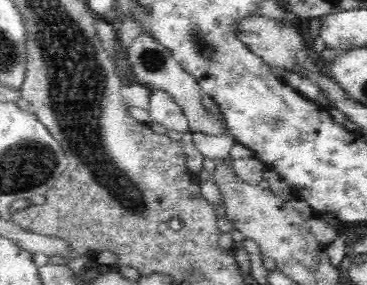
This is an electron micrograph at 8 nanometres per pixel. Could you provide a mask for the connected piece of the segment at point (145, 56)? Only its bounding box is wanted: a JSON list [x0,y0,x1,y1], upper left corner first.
[125,33,229,136]

